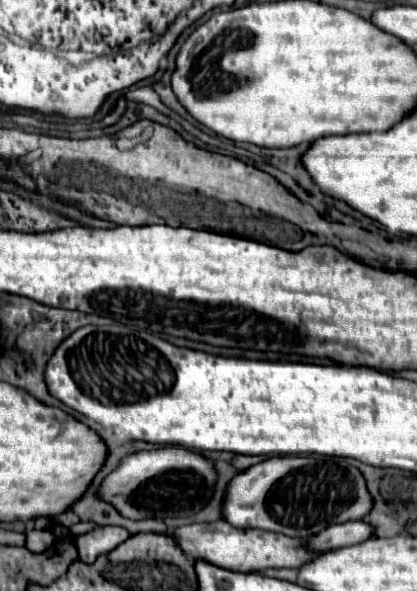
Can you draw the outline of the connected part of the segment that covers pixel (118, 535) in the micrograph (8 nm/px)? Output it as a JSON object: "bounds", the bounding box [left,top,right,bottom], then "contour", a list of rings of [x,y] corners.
{"bounds":[74,526,130,564],"contour":[[[100,526],[96,530],[76,536],[74,544],[78,548],[80,560],[92,564],[102,552],[110,552],[114,546],[122,544],[128,536],[130,534],[120,526],[118,528],[116,526]]]}

